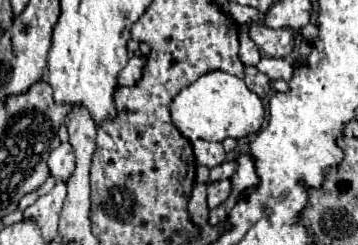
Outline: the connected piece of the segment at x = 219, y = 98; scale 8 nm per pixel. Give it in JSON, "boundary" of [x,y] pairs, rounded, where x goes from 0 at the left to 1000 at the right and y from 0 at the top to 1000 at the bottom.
{"boundary":[[[581,294],[559,310],[486,400],[475,457],[486,514],[536,580],[620,580],[626,563],[682,563],[693,547],[715,547],[737,498],[732,408],[693,367],[682,327],[637,294]]]}

